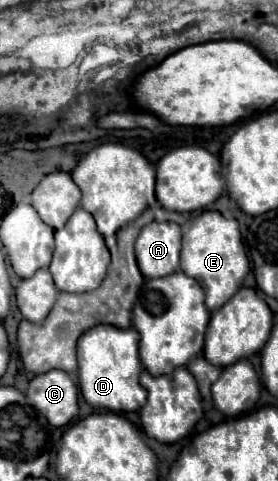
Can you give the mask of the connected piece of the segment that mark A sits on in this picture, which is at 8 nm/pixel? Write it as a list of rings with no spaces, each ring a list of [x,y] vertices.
[[[175,222],[147,224],[135,242],[135,256],[141,274],[145,278],[173,274],[179,266],[179,250],[181,250],[179,224]]]

